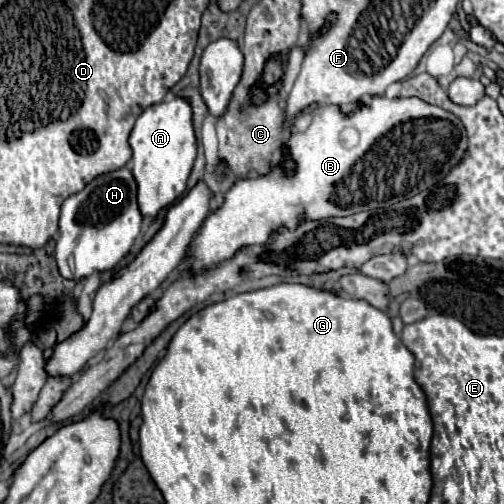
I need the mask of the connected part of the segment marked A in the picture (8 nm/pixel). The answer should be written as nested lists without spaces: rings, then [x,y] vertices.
[[[172,96],[168,100],[148,106],[134,124],[134,130],[130,134],[130,146],[130,168],[138,182],[140,212],[144,216],[156,216],[160,210],[176,202],[176,198],[186,192],[186,180],[196,158],[196,134],[192,124],[190,100],[182,96]]]

